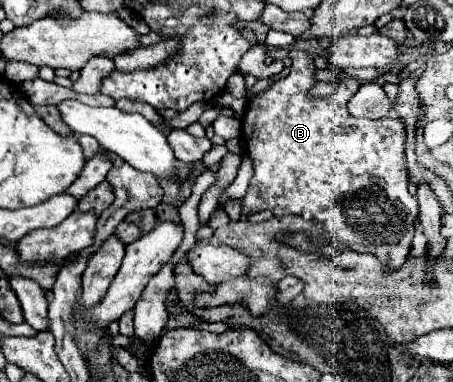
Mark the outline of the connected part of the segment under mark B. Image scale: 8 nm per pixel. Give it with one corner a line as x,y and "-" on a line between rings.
289,50
289,58
291,58
291,68
289,74
283,80
273,82
265,92
255,94
249,104
247,110
241,118
243,124
243,138
247,142
247,152
253,158
253,178
249,184
249,190
243,198
243,212
251,214
251,212
259,212
259,210
271,210
275,216
285,216
285,214
299,214
299,216
311,216
313,220
321,222
327,232
329,232
329,240
335,244
343,244
349,250
355,252
369,252
375,254
379,260
383,260
383,264
391,266
391,268
399,268
411,250
411,240
413,240
413,222
419,214
419,206
417,206
417,198
409,192
409,182
407,182
407,168
405,168
405,128
403,122
399,118
383,118
383,122
375,122
375,120
361,120
361,118
353,118
347,112
347,100
353,96
353,92
359,88
359,82
355,78
343,78
337,86
337,92
333,96
327,98
311,98
311,86
313,86
313,56
303,52
303,50

